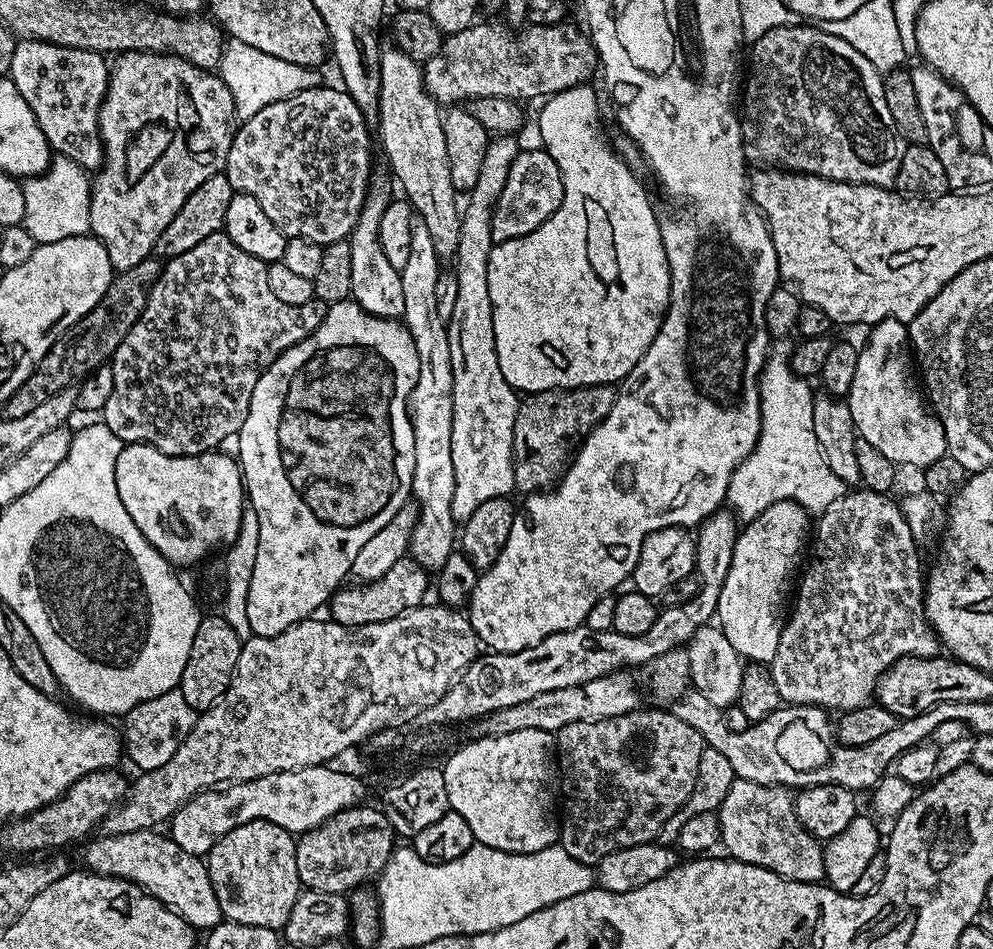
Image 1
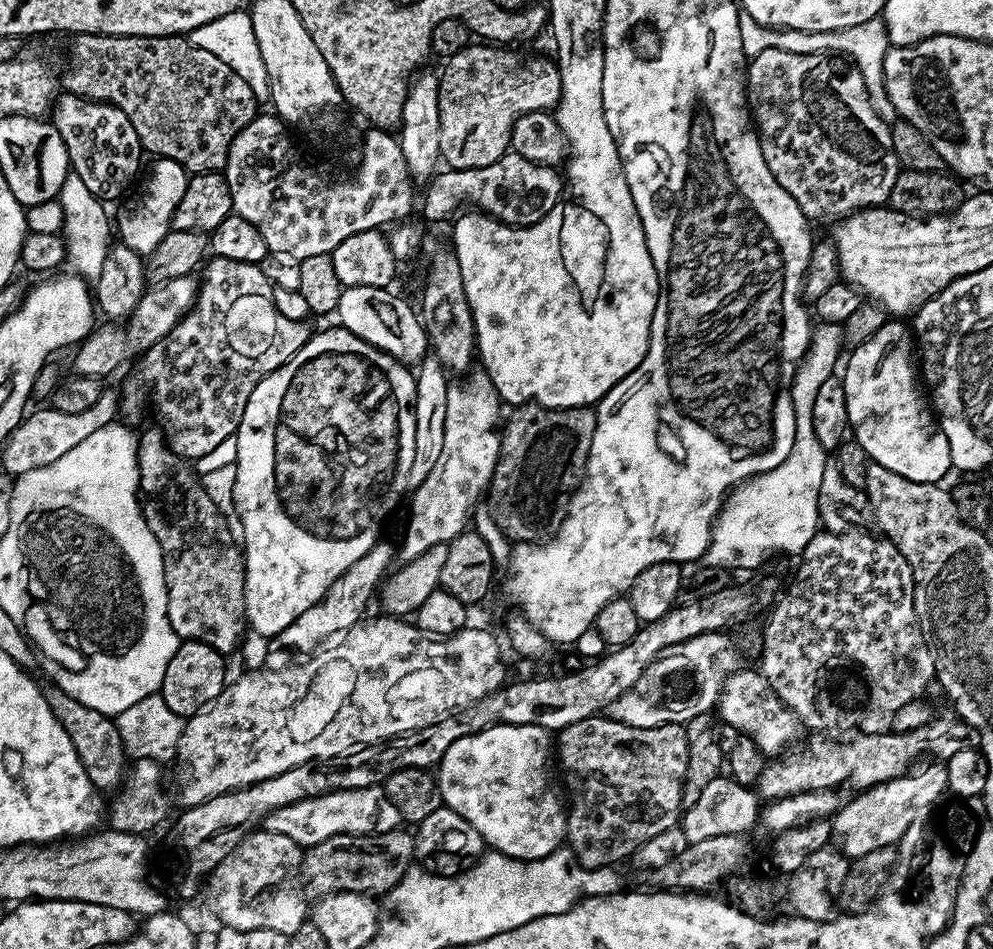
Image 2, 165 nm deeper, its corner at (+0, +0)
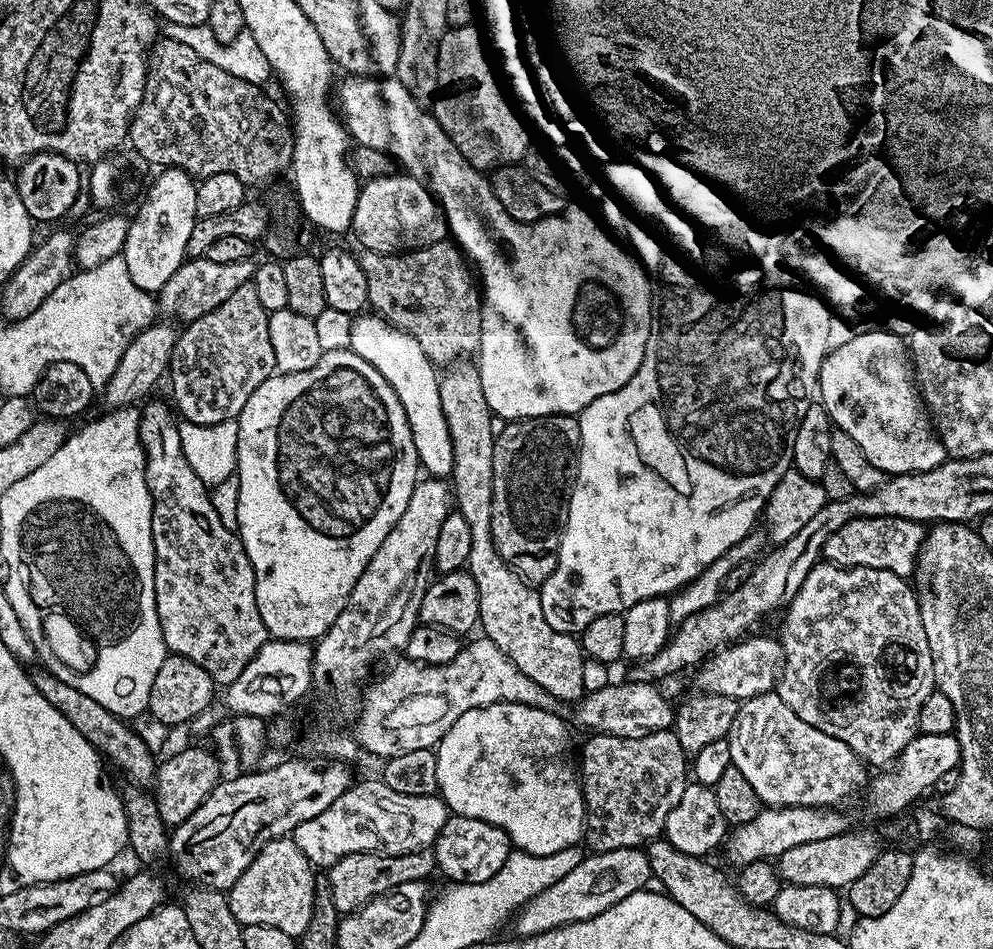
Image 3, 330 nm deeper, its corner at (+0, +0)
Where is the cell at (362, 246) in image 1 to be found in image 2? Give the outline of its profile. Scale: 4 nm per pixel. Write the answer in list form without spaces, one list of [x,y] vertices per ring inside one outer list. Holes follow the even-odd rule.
[[[354,286],[343,289],[335,315],[340,316],[339,327],[362,338],[362,342],[370,342],[370,346],[390,354],[402,364],[419,365],[425,353],[429,351],[428,336],[424,332],[423,323],[414,311],[413,305],[411,308],[402,297],[395,296],[388,288]]]

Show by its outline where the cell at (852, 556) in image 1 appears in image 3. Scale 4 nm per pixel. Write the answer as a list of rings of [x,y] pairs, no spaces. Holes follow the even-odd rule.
[[[821,562],[815,564],[806,574],[806,582],[802,582],[802,590],[786,609],[788,621],[784,624],[784,633],[778,636],[781,646],[784,648],[784,674],[780,677],[778,694],[802,722],[810,722],[822,734],[830,734],[830,738],[838,738],[838,742],[846,742],[850,750],[864,761],[865,765],[880,764],[876,766],[888,766],[899,760],[902,750],[910,741],[918,735],[918,712],[922,710],[922,704],[934,690],[936,679],[934,678],[934,666],[930,646],[926,638],[926,630],[922,626],[920,617],[920,602],[917,593],[912,593],[909,581],[903,576],[893,572],[878,570],[877,568],[841,568],[839,564]]]

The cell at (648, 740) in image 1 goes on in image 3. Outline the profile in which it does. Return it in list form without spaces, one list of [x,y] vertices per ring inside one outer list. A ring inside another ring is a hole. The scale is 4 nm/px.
[[[675,731],[651,732],[645,736],[626,738],[625,740],[621,736],[602,736],[599,734],[592,734],[587,738],[589,740],[584,744],[584,757],[578,760],[578,775],[582,781],[584,790],[584,811],[586,813],[586,827],[583,839],[586,841],[586,844],[588,840],[589,849],[592,852],[609,852],[610,850],[618,850],[619,848],[639,848],[651,844],[653,840],[661,839],[670,810],[674,810],[674,806],[678,806],[682,794],[688,789],[690,783],[690,760],[689,757],[684,755]]]

